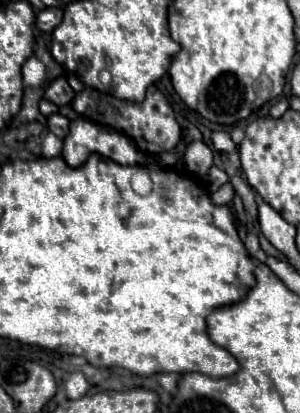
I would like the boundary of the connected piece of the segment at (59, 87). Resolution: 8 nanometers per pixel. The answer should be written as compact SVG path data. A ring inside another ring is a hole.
M64 76L52 80L48 86L46 86L46 92L44 92L44 98L54 102L56 106L64 106L64 104L70 104L72 98L74 98L74 90L70 88L70 84L66 82Z

